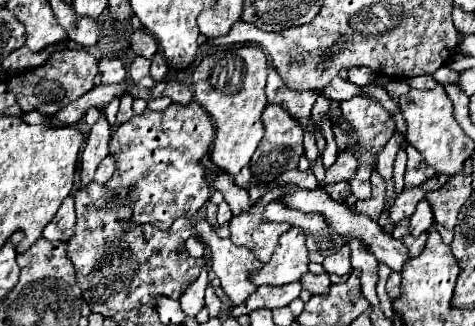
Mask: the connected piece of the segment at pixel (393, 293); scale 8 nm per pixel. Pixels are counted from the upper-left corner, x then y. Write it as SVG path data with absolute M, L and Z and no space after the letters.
M392 272L392 274L390 274L388 284L386 284L386 292L388 292L390 302L392 302L392 306L394 307L394 302L396 302L398 296L400 296L400 274L398 274L398 272Z

